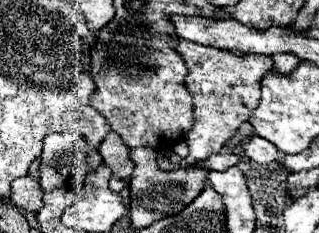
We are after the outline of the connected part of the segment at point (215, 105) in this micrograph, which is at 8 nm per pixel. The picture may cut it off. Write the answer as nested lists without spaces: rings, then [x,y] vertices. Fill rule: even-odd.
[[[179,40],[177,52],[181,52],[189,70],[185,86],[193,94],[195,124],[189,132],[189,138],[185,138],[191,150],[189,156],[180,158],[171,154],[169,157],[158,159],[158,167],[161,170],[171,170],[169,166],[191,168],[191,164],[195,164],[197,160],[205,160],[213,152],[219,152],[225,146],[225,142],[237,134],[239,126],[251,118],[253,110],[261,100],[261,78],[271,70],[271,56],[239,56],[229,50],[201,46],[191,40]]]

